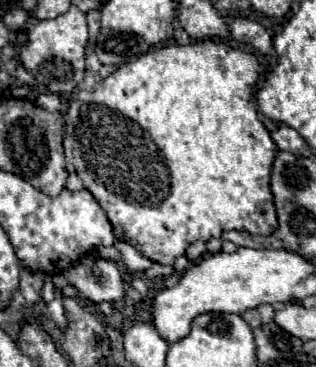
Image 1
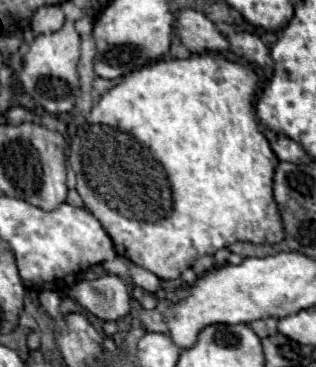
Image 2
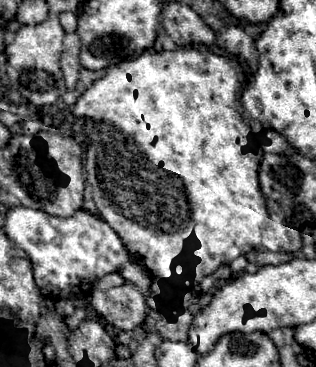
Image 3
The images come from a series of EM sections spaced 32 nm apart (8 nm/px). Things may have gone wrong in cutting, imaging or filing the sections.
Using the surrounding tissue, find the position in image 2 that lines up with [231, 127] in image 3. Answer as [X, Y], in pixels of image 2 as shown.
[247, 135]

